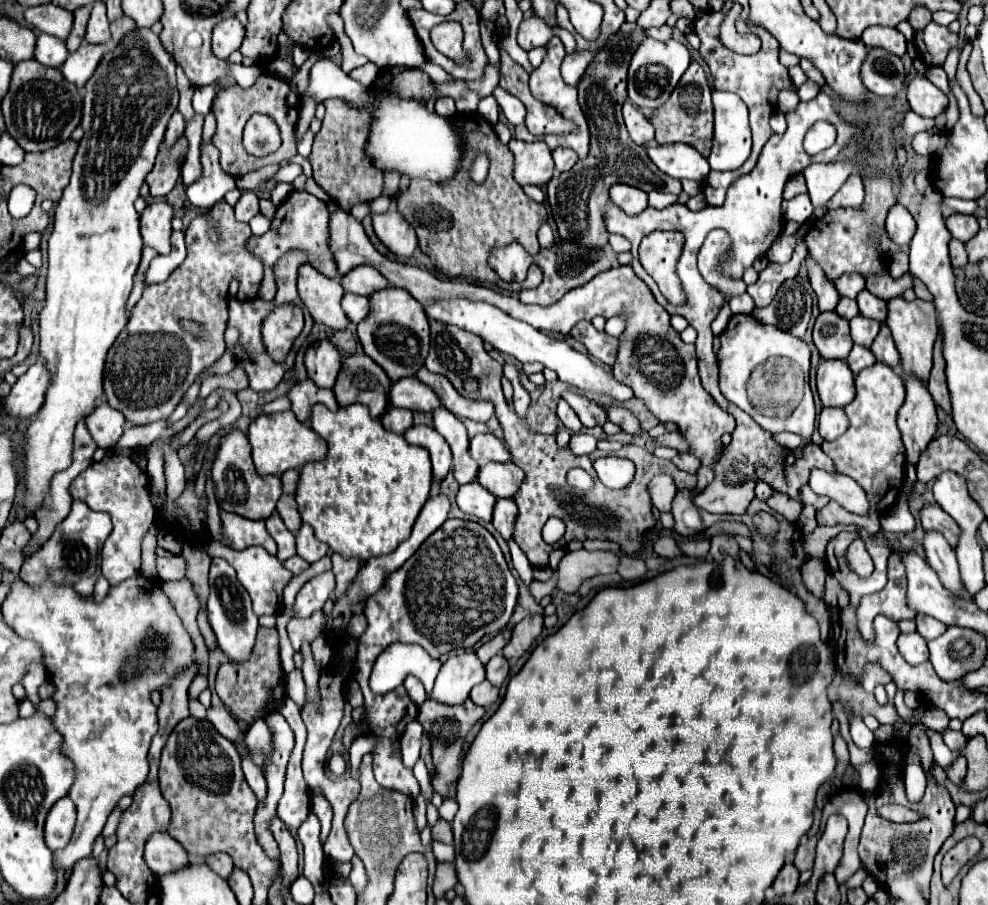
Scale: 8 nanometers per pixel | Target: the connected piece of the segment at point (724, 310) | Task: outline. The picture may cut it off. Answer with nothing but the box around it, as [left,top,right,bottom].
[711,303,731,336]

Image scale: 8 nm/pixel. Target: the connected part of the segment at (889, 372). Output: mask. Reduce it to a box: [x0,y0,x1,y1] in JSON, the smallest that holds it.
[819,363,905,533]

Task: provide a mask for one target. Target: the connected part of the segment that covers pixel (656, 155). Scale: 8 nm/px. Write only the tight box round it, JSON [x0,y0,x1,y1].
[647,143,709,183]

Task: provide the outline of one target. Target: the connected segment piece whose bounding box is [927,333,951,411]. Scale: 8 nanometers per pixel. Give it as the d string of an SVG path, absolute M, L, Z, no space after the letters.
M941 333L939 339L935 341L935 355L933 355L933 369L931 369L931 377L929 377L929 393L933 397L933 401L945 409L951 411L951 401L949 401L949 389L947 389L947 381L945 381L945 359L943 359L943 343L941 343Z

